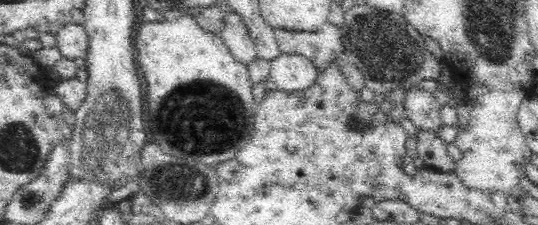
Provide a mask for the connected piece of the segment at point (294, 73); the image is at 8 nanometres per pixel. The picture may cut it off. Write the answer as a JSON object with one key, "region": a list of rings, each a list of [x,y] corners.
{"region":[[[281,52],[277,58],[270,61],[271,80],[277,89],[287,92],[309,89],[317,80],[319,67],[311,59],[298,54]]]}

